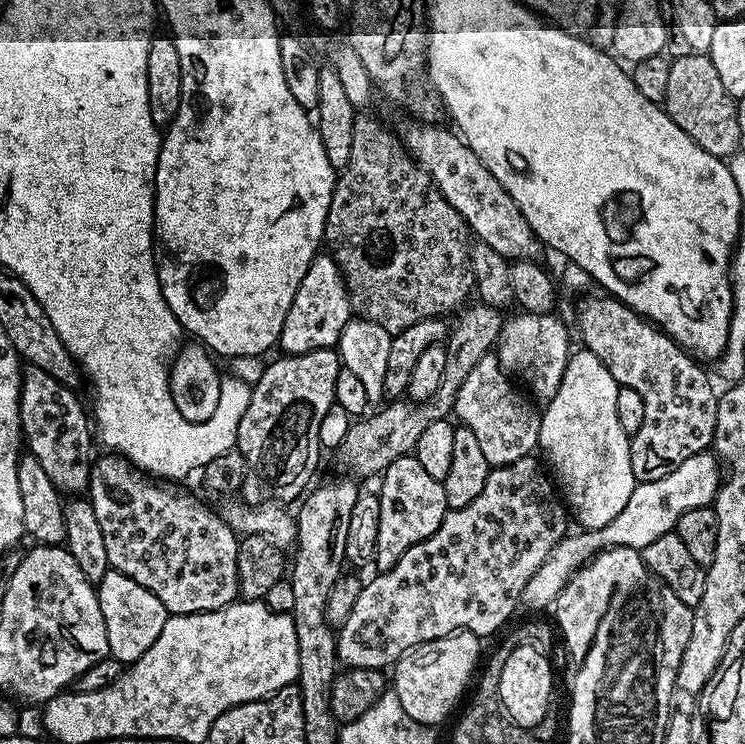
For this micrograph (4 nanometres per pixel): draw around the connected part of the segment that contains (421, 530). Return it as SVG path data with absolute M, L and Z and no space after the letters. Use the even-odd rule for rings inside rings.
M409 454L398 458L398 462L390 462L390 466L379 477L378 483L380 483L380 501L378 500L380 513L378 514L378 542L374 545L374 568L377 573L381 573L393 568L398 558L402 558L406 550L410 550L410 546L430 538L430 534L434 534L434 530L442 526L444 516L450 509L446 502L443 483L430 478L430 474L426 474L422 462L418 462L415 455Z

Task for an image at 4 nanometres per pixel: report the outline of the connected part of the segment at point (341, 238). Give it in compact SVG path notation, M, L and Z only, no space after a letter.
M361 115L354 126L354 151L348 165L337 175L324 240L327 251L340 266L355 315L393 334L414 326L414 322L444 318L447 312L455 313L474 288L468 261L468 225L458 210L446 202L426 170L412 159L401 137L387 132L368 116Z

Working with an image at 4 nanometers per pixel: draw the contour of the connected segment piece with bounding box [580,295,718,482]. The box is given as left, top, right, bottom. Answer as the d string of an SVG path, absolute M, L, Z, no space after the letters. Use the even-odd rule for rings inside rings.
M600 296L586 301L580 308L580 336L584 339L583 347L593 352L598 362L602 362L606 370L610 370L621 388L638 390L638 395L642 398L642 426L638 426L638 430L630 438L630 466L634 470L634 478L638 482L666 478L666 474L682 466L686 458L709 451L716 425L717 389L712 389L707 374L700 369L703 367L675 340L664 335L659 327L653 326L622 301Z

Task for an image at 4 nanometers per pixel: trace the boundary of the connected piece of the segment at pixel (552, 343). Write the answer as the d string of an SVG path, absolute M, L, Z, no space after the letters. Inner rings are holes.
M522 312L519 315L509 321L507 319L501 325L496 343L496 357L508 375L518 376L541 400L547 400L557 392L562 374L565 373L572 348L568 342L568 332L554 314L534 315Z

